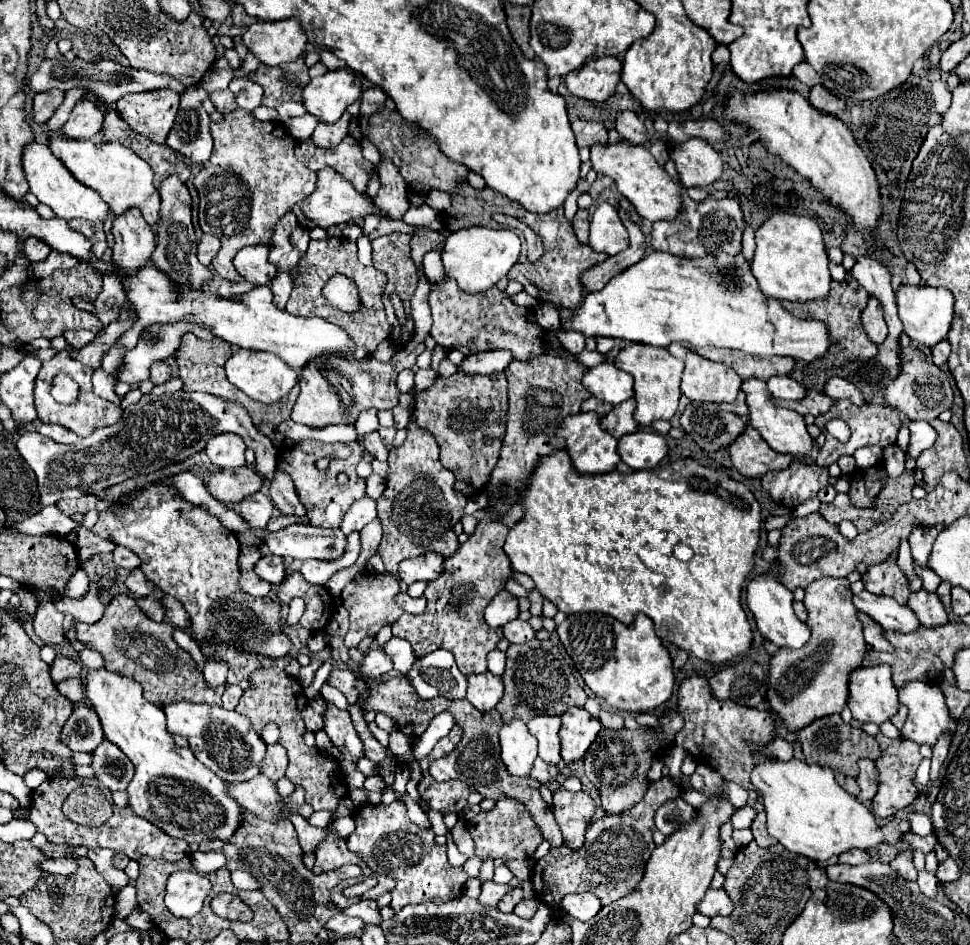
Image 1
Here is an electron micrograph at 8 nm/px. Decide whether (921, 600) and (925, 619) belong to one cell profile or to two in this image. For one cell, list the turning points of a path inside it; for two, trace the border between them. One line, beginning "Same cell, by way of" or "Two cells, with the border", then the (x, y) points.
Same cell, by way of (923, 610)

